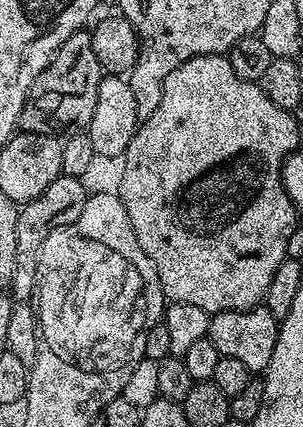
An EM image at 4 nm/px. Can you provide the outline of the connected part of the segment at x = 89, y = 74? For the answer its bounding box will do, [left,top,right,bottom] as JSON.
[18,30,103,133]

